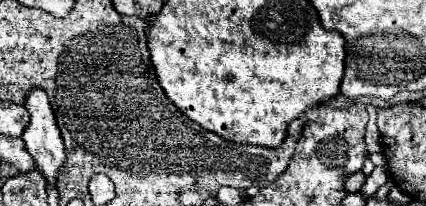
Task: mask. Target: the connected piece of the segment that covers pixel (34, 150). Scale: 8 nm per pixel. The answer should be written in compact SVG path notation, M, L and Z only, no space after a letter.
M34 88L28 92L24 108L30 112L30 124L26 126L22 140L36 166L42 170L48 182L56 182L56 172L66 160L60 128L56 124L54 110L44 90Z

